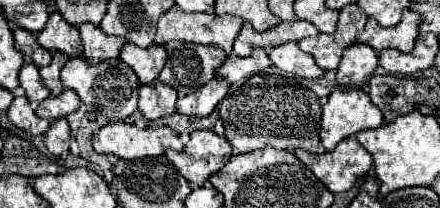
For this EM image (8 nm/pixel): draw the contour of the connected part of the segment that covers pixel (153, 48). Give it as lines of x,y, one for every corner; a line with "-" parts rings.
126,43
122,47
120,59
134,69
134,73
140,79
140,85
148,85
158,79
164,63
166,63
166,49
160,45
150,45
148,49
134,47
132,43

